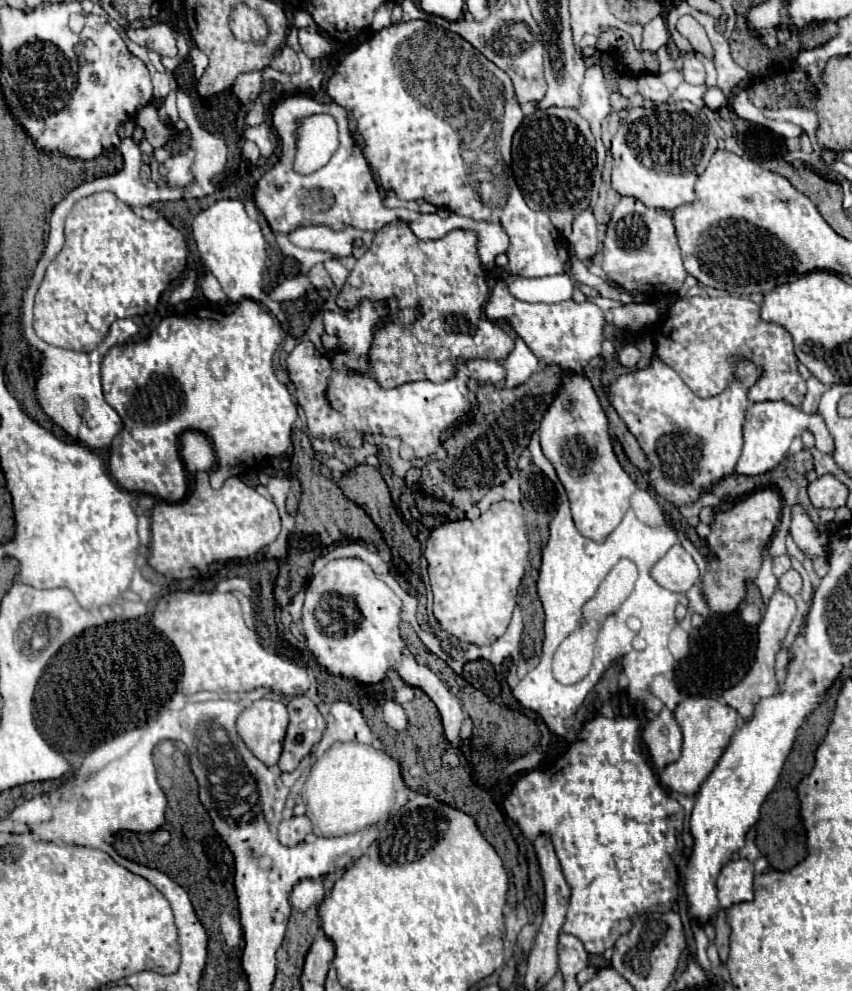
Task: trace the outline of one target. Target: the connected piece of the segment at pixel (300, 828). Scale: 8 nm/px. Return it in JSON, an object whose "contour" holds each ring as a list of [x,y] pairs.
{"contour":[[[306,815],[304,817],[292,817],[292,819],[286,819],[286,821],[280,823],[278,839],[286,847],[294,847],[300,841],[304,841],[304,837],[310,831],[312,831],[312,823],[310,823],[310,819]]]}

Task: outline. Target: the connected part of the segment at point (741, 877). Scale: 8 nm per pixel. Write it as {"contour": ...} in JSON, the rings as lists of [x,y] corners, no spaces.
{"contour":[[[732,859],[718,875],[720,907],[728,909],[742,901],[752,901],[754,865],[748,859]]]}

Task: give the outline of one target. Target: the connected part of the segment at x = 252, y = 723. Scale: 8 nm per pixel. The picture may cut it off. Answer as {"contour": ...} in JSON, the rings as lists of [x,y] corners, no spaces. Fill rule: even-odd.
{"contour":[[[260,699],[238,715],[236,727],[246,747],[262,763],[279,769],[277,763],[288,727],[288,711],[284,703]]]}

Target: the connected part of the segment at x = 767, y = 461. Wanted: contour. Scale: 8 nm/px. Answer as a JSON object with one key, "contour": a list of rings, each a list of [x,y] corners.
{"contour":[[[764,401],[750,403],[746,421],[744,421],[744,449],[736,465],[738,475],[764,475],[774,469],[788,453],[788,447],[794,437],[800,437],[804,431],[810,431],[816,439],[816,448],[822,453],[834,451],[834,441],[828,433],[828,427],[820,413],[804,413],[800,407],[788,401]]]}

